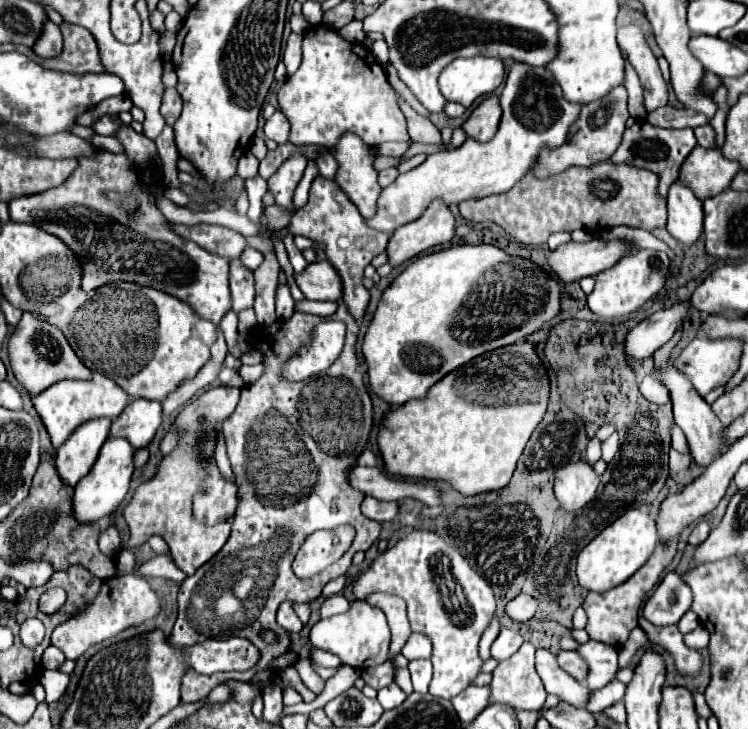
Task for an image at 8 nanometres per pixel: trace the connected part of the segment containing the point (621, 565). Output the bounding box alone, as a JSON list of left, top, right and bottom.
[576,509,658,593]

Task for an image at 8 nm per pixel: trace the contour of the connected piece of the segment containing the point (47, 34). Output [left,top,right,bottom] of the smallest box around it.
[32,19,62,57]

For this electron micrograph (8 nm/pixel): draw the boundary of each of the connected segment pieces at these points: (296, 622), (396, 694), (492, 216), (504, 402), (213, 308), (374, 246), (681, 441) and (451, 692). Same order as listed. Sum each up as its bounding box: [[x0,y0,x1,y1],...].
[[276,603,302,633],[378,683,406,709],[458,159,666,245],[378,341,548,495],[8,151,232,323],[286,175,390,321],[670,425,688,451],[354,529,496,699]]

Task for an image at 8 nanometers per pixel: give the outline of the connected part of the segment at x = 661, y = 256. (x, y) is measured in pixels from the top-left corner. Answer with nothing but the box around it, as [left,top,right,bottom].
[588,249,670,321]

